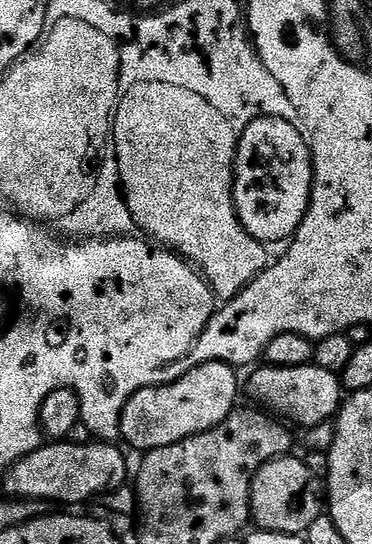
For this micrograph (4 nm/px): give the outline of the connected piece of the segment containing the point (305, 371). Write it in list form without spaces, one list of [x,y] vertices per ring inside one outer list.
[[[315,364],[302,367],[274,367],[272,365],[263,367],[253,369],[254,372],[248,380],[246,378],[246,392],[249,392],[253,403],[269,413],[285,421],[290,420],[302,426],[315,428],[329,421],[339,411],[344,400],[344,391],[337,373]]]

